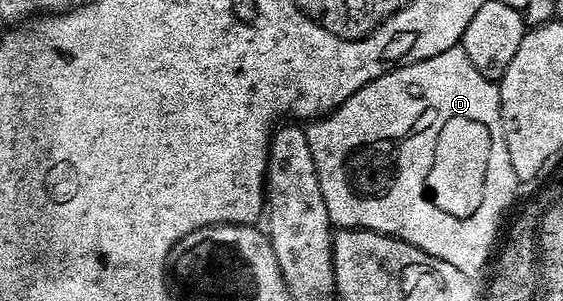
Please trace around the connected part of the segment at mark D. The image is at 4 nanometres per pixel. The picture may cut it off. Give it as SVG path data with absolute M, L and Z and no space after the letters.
M462 46L450 48L421 62L391 69L384 76L379 76L373 82L361 86L361 90L357 90L348 100L341 102L341 106L334 112L310 121L305 131L309 150L313 150L313 162L317 166L321 182L321 195L325 197L329 218L336 229L367 228L370 232L395 236L425 250L425 254L433 254L433 258L441 258L441 262L449 262L449 266L457 266L461 274L472 278L478 277L478 272L486 266L487 259L491 256L491 247L494 246L495 235L499 232L499 219L502 218L503 211L514 202L515 191L521 188L521 181L515 177L513 162L509 162L509 150L505 146L499 85L479 73L477 66L469 62L469 54L465 54Z

